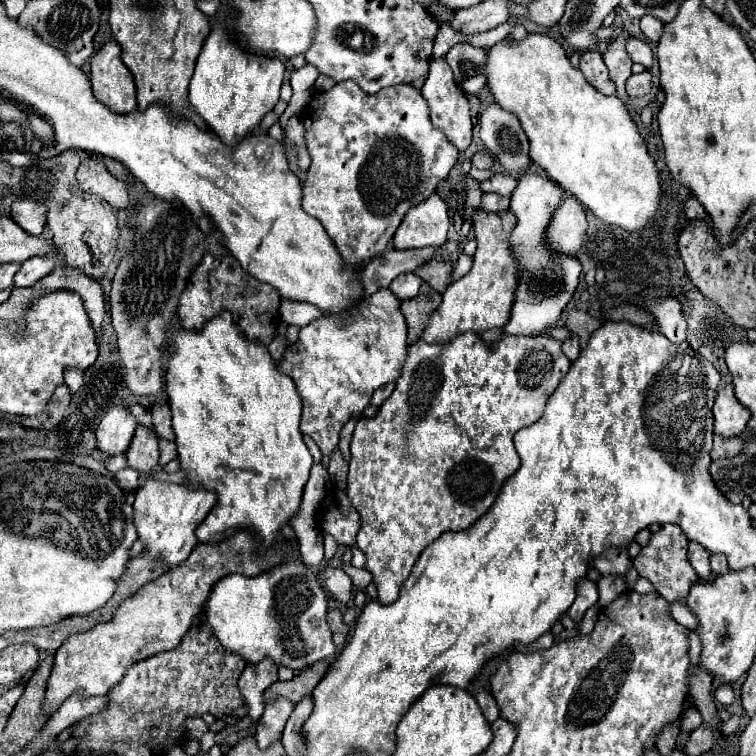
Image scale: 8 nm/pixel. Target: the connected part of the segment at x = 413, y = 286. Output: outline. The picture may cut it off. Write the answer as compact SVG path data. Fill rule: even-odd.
M406 272L392 280L390 290L394 296L398 296L398 300L412 300L418 296L420 286L422 286L422 280L418 276L414 276L412 272Z

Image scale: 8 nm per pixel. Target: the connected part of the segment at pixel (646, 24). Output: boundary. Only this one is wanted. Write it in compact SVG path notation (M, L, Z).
M644 16L644 18L640 18L640 28L642 28L644 36L648 38L648 42L656 44L658 38L662 36L664 24L658 18L654 18L654 16Z

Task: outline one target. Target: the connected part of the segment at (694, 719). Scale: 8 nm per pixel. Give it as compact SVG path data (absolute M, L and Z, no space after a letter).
M688 708L688 710L684 710L684 714L682 714L682 722L680 722L682 732L692 732L692 730L696 730L700 724L702 724L702 722L700 722L700 712L698 712L696 708Z

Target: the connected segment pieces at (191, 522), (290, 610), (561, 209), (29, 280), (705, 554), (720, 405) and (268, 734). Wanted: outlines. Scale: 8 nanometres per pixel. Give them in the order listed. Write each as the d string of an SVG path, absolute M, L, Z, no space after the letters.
M148 478L144 486L136 490L134 500L134 524L138 528L138 538L144 540L146 550L150 550L152 556L160 554L160 558L164 558L170 566L178 566L198 544L196 528L204 522L204 518L216 504L216 498L216 492L210 492L206 488L190 488L186 484L170 484Z
M300 560L262 572L256 578L230 574L212 588L204 606L208 624L224 648L244 656L250 664L272 658L296 672L336 656L332 630L326 624L328 596L320 578Z
M570 196L562 200L546 230L546 244L554 254L578 256L588 230L588 220L582 204Z
M40 256L28 258L26 262L22 262L20 270L16 272L14 286L16 288L28 288L28 286L36 284L40 278L44 278L48 272L52 272L54 266L56 266L54 260L48 258L48 256L44 256L44 258L40 258Z
M690 542L688 546L688 560L692 564L692 568L696 570L696 574L700 576L700 580L708 580L712 574L710 568L710 552L706 548L702 548L696 542Z
M732 384L720 388L714 402L714 434L722 438L740 436L746 430L748 420L750 412L736 400Z
M278 696L274 702L266 704L266 710L264 710L262 718L258 720L258 730L256 730L256 742L262 750L268 748L272 742L280 740L282 730L288 722L292 710L294 710L294 704L284 696Z

